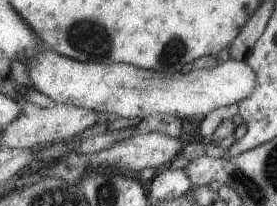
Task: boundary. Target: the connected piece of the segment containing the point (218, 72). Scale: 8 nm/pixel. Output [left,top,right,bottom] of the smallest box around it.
[26,51,258,119]

